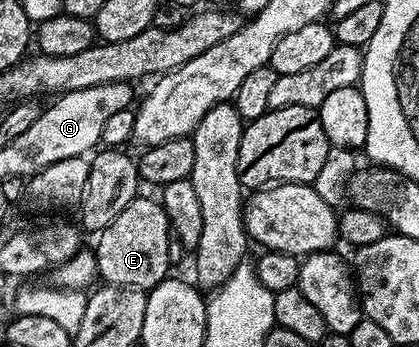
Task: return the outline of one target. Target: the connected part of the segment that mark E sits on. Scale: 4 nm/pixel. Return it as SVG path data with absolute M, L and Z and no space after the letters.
M144 194L137 195L130 206L126 206L126 210L122 210L122 214L98 234L97 240L100 241L94 245L94 251L99 279L104 284L145 290L162 283L170 271L168 228L168 215L159 199L147 200Z

